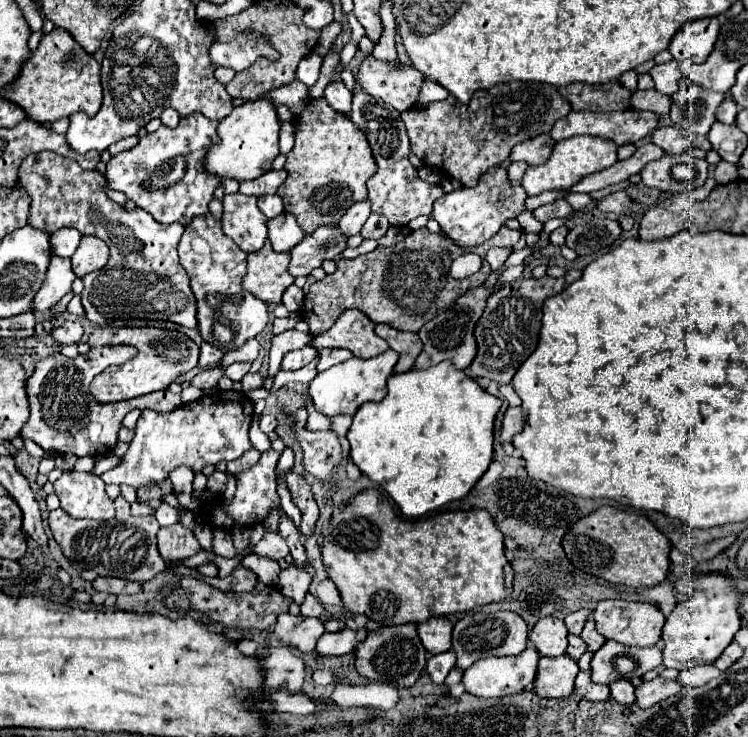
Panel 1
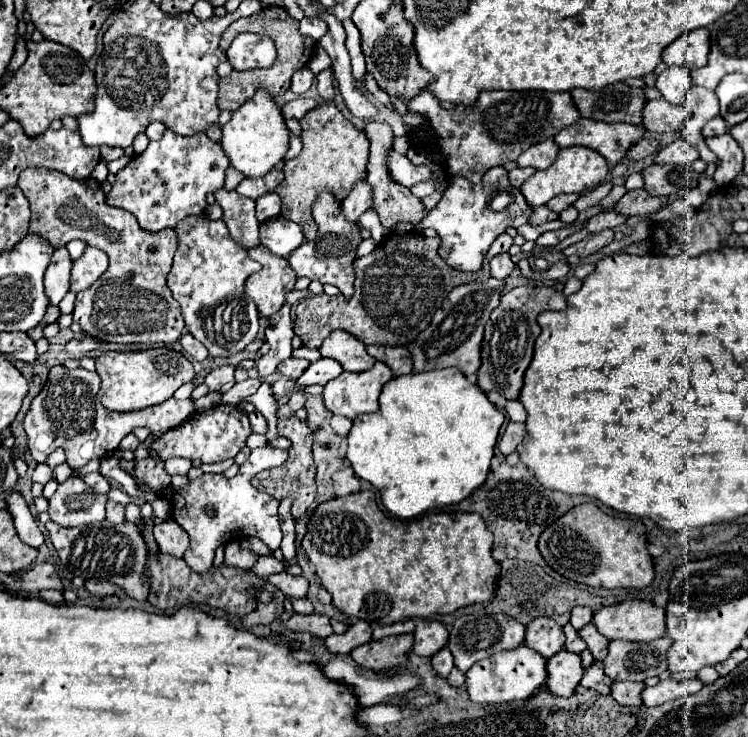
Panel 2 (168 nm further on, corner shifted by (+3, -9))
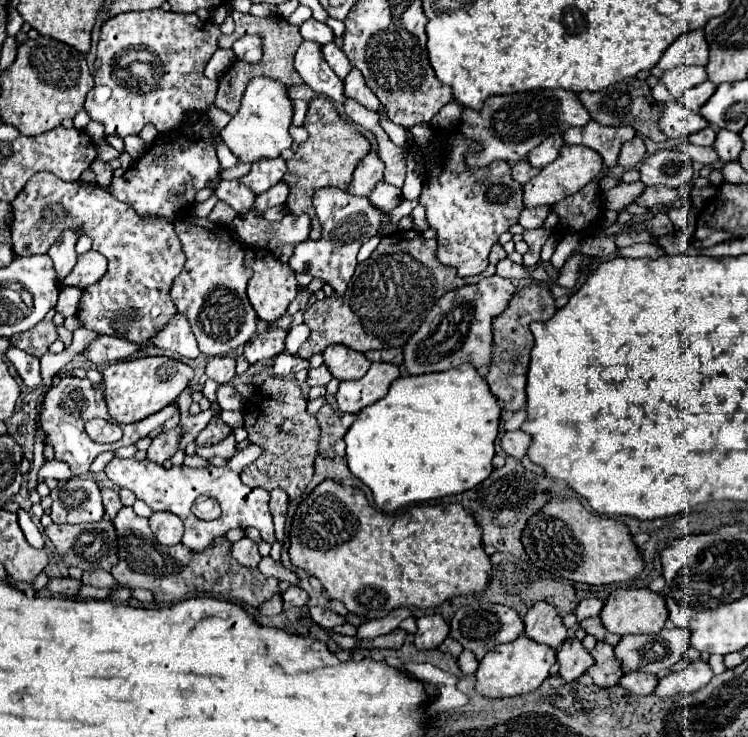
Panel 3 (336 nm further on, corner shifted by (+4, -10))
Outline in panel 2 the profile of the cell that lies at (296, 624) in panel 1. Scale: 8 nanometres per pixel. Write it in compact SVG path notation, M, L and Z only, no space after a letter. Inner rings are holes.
M315 613L313 615L291 615L287 621L281 621L281 623L283 623L283 627L287 627L291 631L305 631L319 639L325 639L333 633L331 625L329 625L329 617L315 615Z

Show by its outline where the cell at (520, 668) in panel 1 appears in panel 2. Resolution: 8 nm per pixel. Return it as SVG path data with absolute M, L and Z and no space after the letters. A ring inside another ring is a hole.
M519 645L515 651L507 651L507 653L499 651L499 655L475 663L467 671L465 685L471 701L475 703L507 703L507 701L519 701L531 697L539 687L545 685L545 679L547 679L545 659L537 651Z

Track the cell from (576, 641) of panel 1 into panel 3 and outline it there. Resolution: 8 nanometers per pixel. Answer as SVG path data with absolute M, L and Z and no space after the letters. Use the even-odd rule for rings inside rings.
M570 612L570 614L564 616L564 624L566 624L570 636L578 636L578 640L582 640L586 636L586 632L580 628L580 622L578 622L578 618L576 618L574 612Z

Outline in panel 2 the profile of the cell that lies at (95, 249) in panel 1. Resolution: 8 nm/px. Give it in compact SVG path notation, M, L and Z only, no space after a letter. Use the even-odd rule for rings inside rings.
M87 247L83 251L83 255L73 261L73 269L71 269L71 291L79 293L87 287L91 287L107 269L107 255L101 249L95 247Z

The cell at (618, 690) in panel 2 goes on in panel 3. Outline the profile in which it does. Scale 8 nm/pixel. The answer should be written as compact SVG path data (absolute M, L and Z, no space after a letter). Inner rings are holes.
M628 672L622 676L620 686L624 686L628 692L636 694L636 696L646 696L652 694L654 688L658 684L658 676L656 674L646 674L646 672Z

